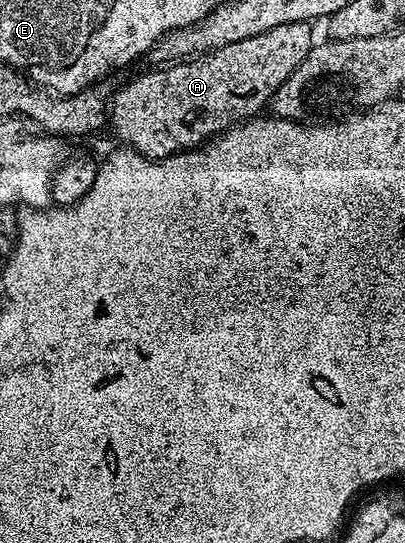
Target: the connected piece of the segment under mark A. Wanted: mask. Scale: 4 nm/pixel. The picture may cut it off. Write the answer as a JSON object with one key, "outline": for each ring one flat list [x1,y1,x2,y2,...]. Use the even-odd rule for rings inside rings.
{"outline":[[309,22,305,23,289,23,288,25,276,25,276,29,268,29,268,33,256,33,256,37,248,37,245,41,232,41,232,45,224,45,215,51,209,51,207,55,199,55,189,61,183,61,167,66,165,69,150,69,154,71,146,71,143,75,138,75,135,79,130,80,118,92,113,92,112,98,108,103,108,123,118,134,118,143,130,147,133,151,139,151,144,157,149,159,167,159,169,155,175,155,178,151,192,151,196,147,203,146,210,142,211,139,222,134,223,131,230,130,239,121,245,121,251,117,257,116,262,106,269,104,278,87,284,85,284,81,288,81,290,74,296,70,304,61,304,57,308,57,308,53,316,46,316,38,314,39,314,31]]}

